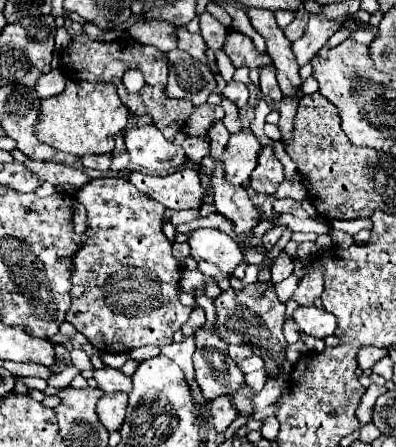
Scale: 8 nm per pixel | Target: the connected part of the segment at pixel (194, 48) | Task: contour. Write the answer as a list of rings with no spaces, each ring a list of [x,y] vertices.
[[[174,26],[178,30],[178,50],[184,50],[188,52],[194,60],[206,64],[206,56],[204,56],[204,50],[206,50],[206,42],[202,40],[202,34],[190,34],[186,30],[186,26]]]

